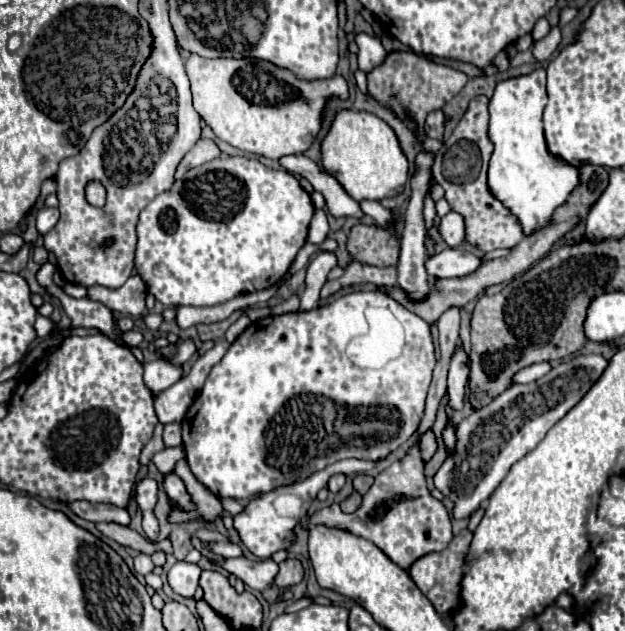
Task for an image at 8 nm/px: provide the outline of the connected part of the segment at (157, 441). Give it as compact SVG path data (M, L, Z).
M158 423L154 429L154 437L144 445L144 449L140 453L140 465L146 465L150 461L150 457L160 449L164 449L164 443L162 443L162 425Z

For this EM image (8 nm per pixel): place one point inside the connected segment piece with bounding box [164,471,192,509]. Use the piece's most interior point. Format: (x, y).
(173, 485)

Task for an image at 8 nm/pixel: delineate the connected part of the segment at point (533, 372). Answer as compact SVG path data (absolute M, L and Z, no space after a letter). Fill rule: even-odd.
M536 363L536 365L530 365L530 367L526 367L526 369L522 369L522 371L518 371L518 373L514 375L514 383L532 383L532 381L544 377L550 369L552 369L550 363Z

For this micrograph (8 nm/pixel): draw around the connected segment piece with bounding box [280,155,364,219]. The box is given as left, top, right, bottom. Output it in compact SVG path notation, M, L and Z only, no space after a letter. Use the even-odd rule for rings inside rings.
M288 155L288 157L280 159L280 165L290 173L300 173L302 177L306 177L312 183L312 187L324 195L330 215L352 217L352 219L364 217L360 203L354 201L342 189L342 185L330 173L326 173L318 163L314 163L312 159L304 157L304 155Z

